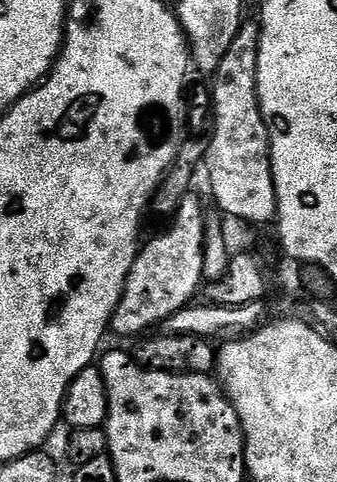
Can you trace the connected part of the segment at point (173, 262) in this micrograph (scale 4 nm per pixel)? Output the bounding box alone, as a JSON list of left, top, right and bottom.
[110,197,207,337]

